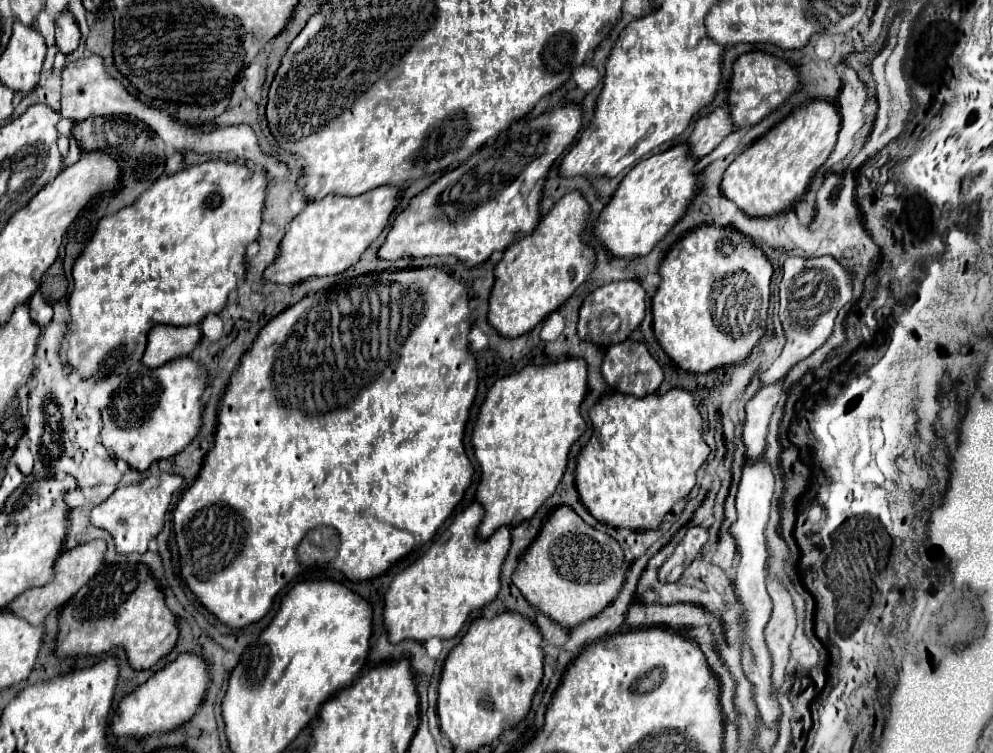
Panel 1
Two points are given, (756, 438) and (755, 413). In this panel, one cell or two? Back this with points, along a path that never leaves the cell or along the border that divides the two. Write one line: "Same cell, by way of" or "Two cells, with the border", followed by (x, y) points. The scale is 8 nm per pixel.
Same cell, by way of (752, 426)

